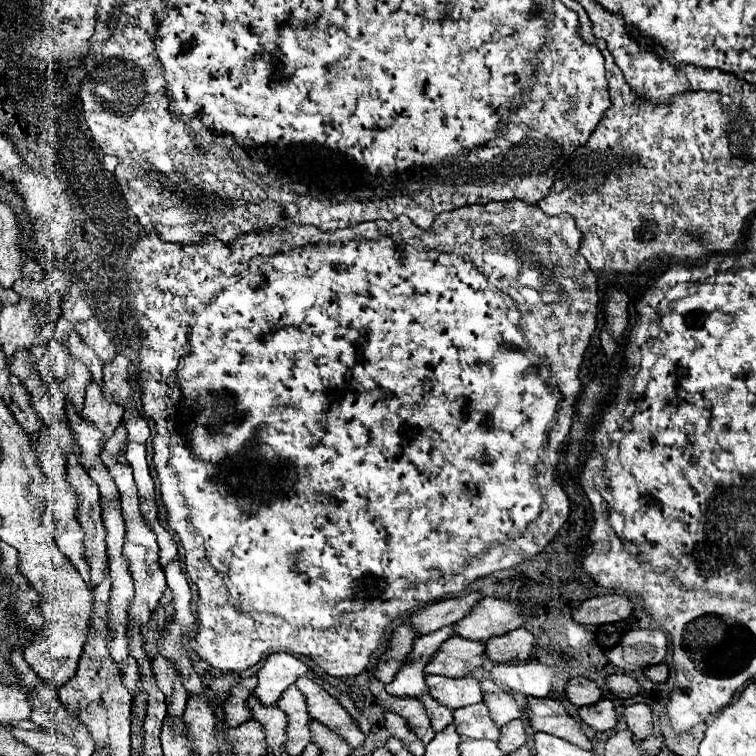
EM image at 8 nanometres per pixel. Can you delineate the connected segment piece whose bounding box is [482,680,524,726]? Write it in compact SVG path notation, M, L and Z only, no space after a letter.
M482 680L482 694L484 694L484 704L490 708L490 712L494 712L494 720L498 720L498 726L504 726L524 716L512 694L504 692L492 680Z

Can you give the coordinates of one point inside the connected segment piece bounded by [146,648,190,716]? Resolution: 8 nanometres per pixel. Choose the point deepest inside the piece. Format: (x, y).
(169, 681)

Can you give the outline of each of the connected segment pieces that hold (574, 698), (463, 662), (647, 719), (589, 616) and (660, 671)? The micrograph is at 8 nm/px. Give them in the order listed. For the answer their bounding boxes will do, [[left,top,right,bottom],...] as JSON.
[[564,676,602,706],[426,636,490,678],[626,704,654,740],[572,594,634,626],[644,662,668,682]]

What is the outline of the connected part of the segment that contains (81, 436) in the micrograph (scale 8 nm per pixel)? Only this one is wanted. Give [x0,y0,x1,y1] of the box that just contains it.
[66,400,118,502]

